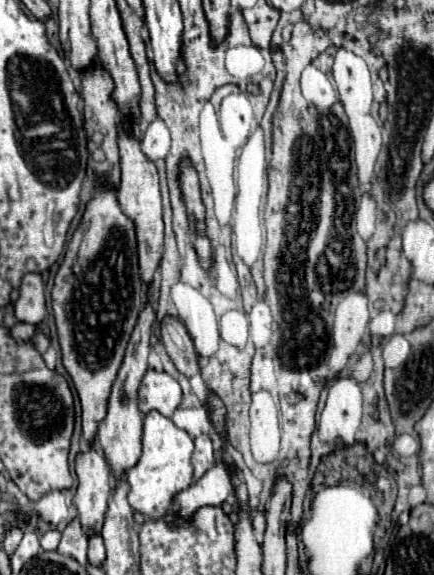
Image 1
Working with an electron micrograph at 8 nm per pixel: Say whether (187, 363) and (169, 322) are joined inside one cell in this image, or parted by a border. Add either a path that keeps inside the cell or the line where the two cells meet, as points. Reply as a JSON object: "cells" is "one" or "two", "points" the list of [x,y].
{"cells":"one","points":[[180,349]]}

